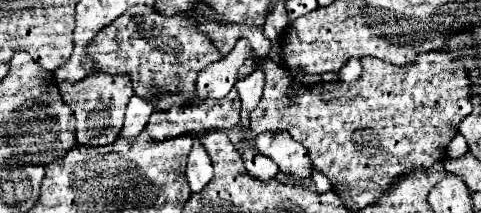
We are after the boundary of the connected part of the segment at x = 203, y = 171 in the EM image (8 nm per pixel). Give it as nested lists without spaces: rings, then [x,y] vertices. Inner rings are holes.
[[[196,137],[192,153],[188,155],[188,165],[186,165],[186,179],[188,179],[190,191],[192,193],[202,191],[210,183],[212,175],[214,175],[214,171],[210,167],[208,155],[204,153],[204,149],[200,149],[200,139]]]

